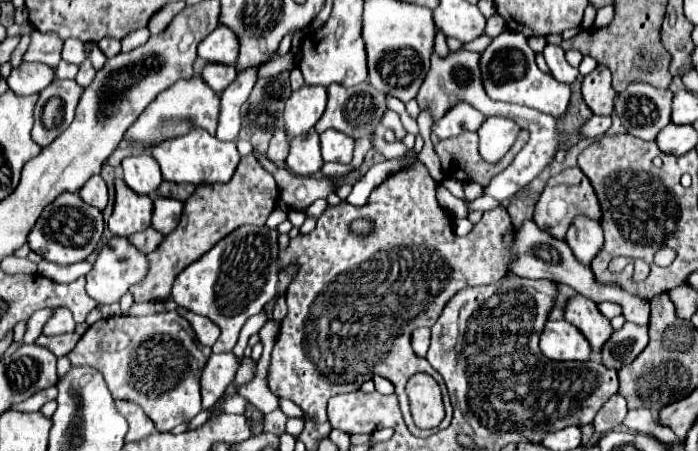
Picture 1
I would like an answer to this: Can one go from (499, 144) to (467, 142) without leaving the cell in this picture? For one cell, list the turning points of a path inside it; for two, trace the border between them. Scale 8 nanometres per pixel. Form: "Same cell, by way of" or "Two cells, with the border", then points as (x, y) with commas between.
Two cells, with the border (477, 132), (478, 150), (482, 160), (487, 163), (497, 164), (501, 159), (505, 158), (509, 149), (513, 148), (522, 128)

